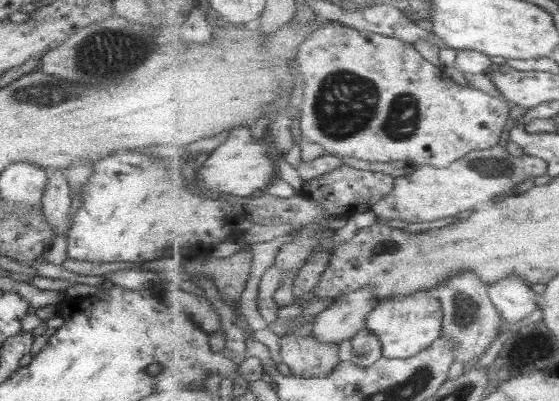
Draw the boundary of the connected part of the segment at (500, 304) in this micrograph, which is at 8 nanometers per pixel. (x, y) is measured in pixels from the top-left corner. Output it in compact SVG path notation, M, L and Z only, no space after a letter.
M509 276L488 284L488 289L495 308L503 315L501 332L509 331L514 323L529 317L541 304L534 286L519 276Z

